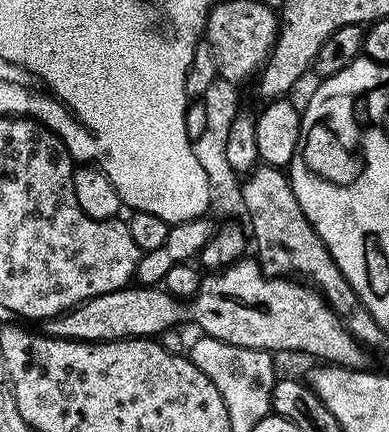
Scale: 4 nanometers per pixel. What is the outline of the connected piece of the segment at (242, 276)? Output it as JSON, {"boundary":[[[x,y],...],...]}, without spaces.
{"boundary":[[[245,257],[236,263],[213,270],[205,274],[200,281],[196,294],[187,300],[188,311],[179,298],[172,295],[163,286],[141,287],[129,285],[120,287],[114,293],[102,293],[88,299],[79,307],[72,307],[60,315],[47,320],[47,334],[57,335],[60,339],[85,339],[87,343],[105,343],[107,339],[143,339],[159,337],[166,331],[179,328],[180,319],[189,315],[203,334],[232,346],[242,346],[250,350],[262,350],[269,353],[276,351],[305,351],[313,355],[316,361],[328,365],[348,367],[359,371],[365,366],[366,349],[344,328],[344,322],[330,309],[330,305],[320,296],[315,287],[297,281],[292,277],[273,277],[266,275],[255,258]]]}

